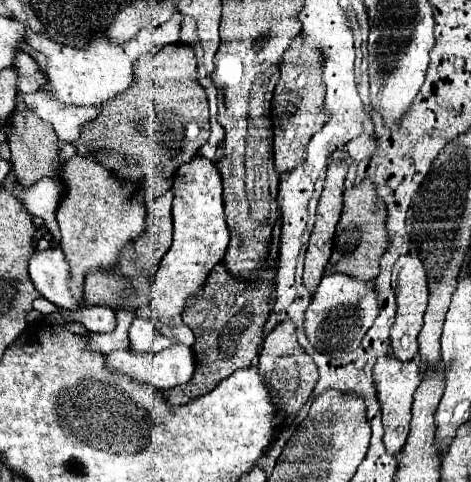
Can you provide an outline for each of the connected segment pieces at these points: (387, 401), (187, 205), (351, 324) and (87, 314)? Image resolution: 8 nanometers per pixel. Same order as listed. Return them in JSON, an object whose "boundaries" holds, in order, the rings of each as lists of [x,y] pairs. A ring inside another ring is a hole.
{"boundaries":[[[[385,354],[377,360],[375,368],[375,386],[377,386],[377,396],[381,402],[381,410],[383,410],[383,426],[385,426],[385,448],[389,450],[389,454],[397,454],[401,452],[407,436],[409,436],[409,422],[411,422],[411,404],[413,404],[413,392],[417,390],[419,382],[421,382],[421,368],[415,360],[411,362],[401,362],[397,356],[393,354]]],[[[197,156],[191,162],[179,166],[173,176],[173,194],[173,246],[165,254],[153,278],[149,302],[153,314],[161,320],[167,320],[167,324],[173,324],[177,318],[183,318],[187,300],[199,294],[213,266],[223,260],[229,244],[229,228],[225,224],[221,198],[221,176],[215,168],[215,162]]],[[[327,272],[305,312],[305,332],[311,344],[321,354],[339,358],[359,348],[363,336],[373,326],[377,316],[379,316],[379,304],[377,304],[377,288],[373,280],[363,282],[347,274]]],[[[85,306],[73,310],[73,322],[81,322],[91,332],[113,332],[115,330],[115,310],[109,306]]]]}

